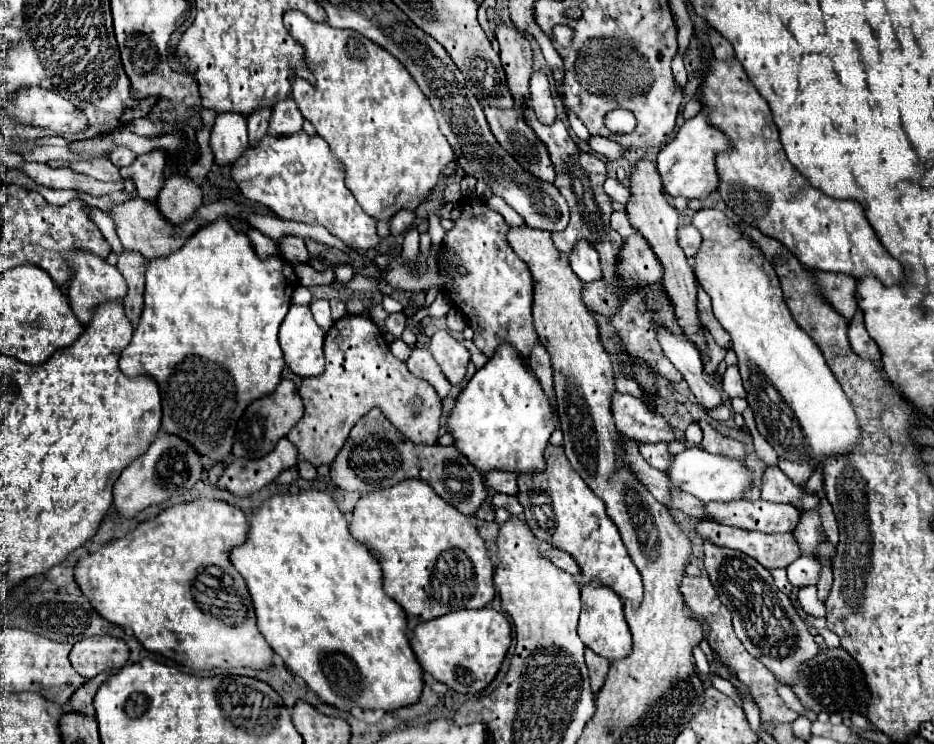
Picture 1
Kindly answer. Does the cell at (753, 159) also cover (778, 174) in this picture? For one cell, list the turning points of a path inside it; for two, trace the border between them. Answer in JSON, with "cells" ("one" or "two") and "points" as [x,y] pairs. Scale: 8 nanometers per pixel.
{"cells":"one","points":[[758,172]]}

